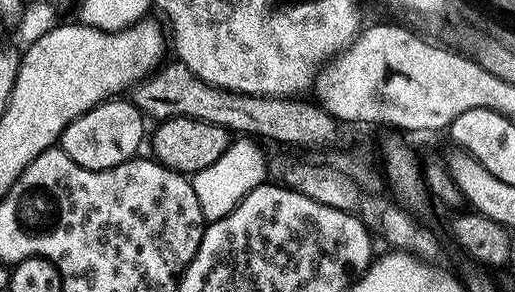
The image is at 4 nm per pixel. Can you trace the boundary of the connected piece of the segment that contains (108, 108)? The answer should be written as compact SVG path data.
M107 100L93 106L64 128L60 139L60 149L80 168L107 170L129 162L139 153L142 146L142 133L146 126L144 115L137 105L122 100Z

